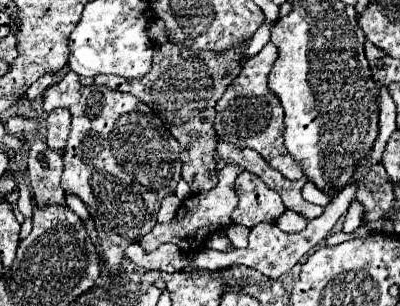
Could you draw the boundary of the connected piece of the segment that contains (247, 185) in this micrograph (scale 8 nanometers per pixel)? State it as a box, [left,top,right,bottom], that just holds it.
[232,171,286,227]

